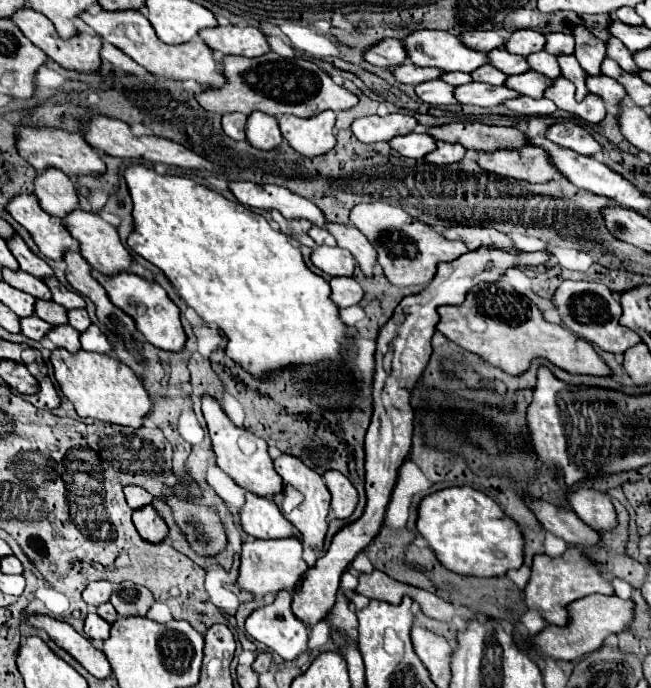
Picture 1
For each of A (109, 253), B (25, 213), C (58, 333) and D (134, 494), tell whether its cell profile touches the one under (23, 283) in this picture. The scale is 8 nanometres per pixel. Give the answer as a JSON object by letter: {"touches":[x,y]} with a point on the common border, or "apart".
{"A":"apart","B":"apart","C":"apart","D":"apart"}

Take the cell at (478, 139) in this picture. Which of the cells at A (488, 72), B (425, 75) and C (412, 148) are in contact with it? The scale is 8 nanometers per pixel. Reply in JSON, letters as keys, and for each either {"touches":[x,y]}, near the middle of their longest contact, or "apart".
{"A":"apart","B":"apart","C":{"touches":[431,136]}}

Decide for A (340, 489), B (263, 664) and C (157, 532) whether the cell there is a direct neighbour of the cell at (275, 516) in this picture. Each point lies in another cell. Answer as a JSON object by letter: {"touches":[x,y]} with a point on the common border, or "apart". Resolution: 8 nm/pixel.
{"A":"apart","B":"apart","C":"apart"}

